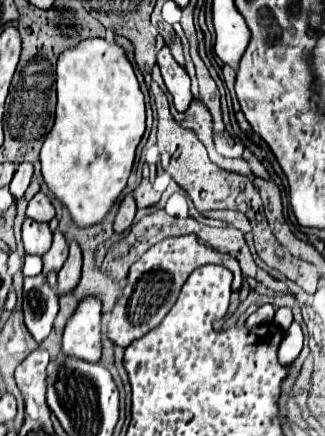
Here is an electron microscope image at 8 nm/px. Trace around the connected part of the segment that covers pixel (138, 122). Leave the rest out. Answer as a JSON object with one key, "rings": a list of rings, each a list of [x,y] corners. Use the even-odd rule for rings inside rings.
{"rings":[[[102,38],[82,40],[82,44],[60,54],[56,64],[56,90],[56,122],[46,134],[40,150],[42,176],[48,190],[68,208],[72,220],[80,228],[86,228],[92,224],[100,224],[126,188],[128,176],[134,166],[136,146],[140,144],[146,130],[144,94],[124,50],[116,44],[108,44]]]}

